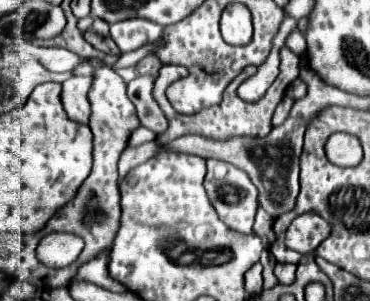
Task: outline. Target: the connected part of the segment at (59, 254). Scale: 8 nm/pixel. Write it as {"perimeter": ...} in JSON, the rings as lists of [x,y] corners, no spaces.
{"perimeter":[[[50,233],[40,239],[38,249],[36,249],[36,257],[42,265],[60,269],[60,267],[74,263],[76,257],[80,255],[82,247],[84,247],[84,241],[78,235]]]}

